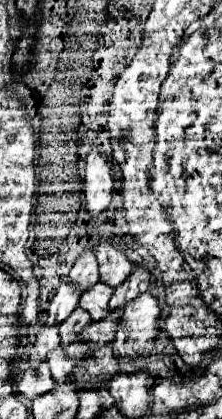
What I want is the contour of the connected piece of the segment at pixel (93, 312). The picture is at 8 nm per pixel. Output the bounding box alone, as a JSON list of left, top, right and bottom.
[80,283,112,321]

